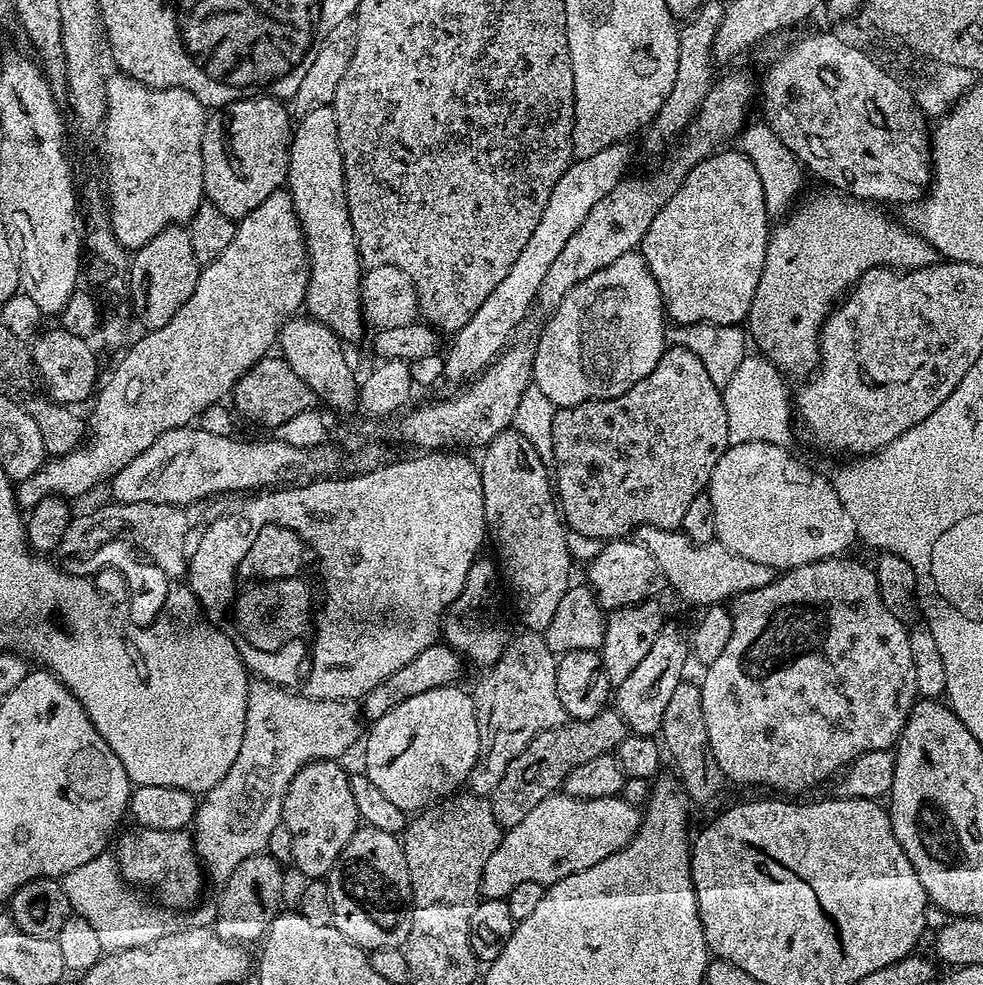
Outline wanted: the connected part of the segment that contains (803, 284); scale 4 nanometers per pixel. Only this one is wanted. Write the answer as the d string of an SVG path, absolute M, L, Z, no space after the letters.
M834 187L822 188L822 191L816 193L810 200L804 201L800 207L795 208L784 218L781 219L771 229L767 242L766 261L763 263L762 275L758 280L758 287L755 290L754 300L751 303L751 308L748 311L748 318L746 321L746 330L748 328L749 339L753 340L757 348L755 348L763 357L771 361L775 367L789 377L800 376L799 378L806 378L813 374L820 364L820 332L824 327L825 321L828 320L829 314L835 308L839 299L841 299L853 284L863 276L864 273L869 272L872 268L894 268L897 270L911 270L914 268L925 268L931 264L937 263L938 253L934 250L934 246L930 246L930 242L926 242L914 230L903 228L896 220L891 220L886 213L883 212L883 207L877 206L875 203L867 200L862 200L856 195L850 195L846 191L838 191Z

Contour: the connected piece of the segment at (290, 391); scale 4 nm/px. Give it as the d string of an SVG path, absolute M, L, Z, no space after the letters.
M279 354L263 356L258 363L250 366L250 370L242 374L236 387L232 389L231 400L231 407L237 413L240 411L250 423L261 424L269 430L275 430L303 411L315 409L318 404L314 390L310 390L310 386L306 386L306 382L302 382L302 378L294 374L294 370L290 370L290 366Z

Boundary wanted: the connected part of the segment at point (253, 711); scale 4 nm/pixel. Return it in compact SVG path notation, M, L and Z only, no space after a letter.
M256 678L253 679L248 686L247 692L247 706L246 706L246 720L243 723L243 736L242 736L242 743L240 749L238 749L238 754L236 758L234 758L234 766L230 766L230 770L226 770L226 778L222 778L222 782L218 782L218 786L214 786L209 792L203 793L202 799L199 801L198 807L196 809L196 819L194 821L194 829L196 828L196 832L194 831L194 847L196 850L197 857L206 865L206 872L207 875L210 877L212 875L212 880L216 883L216 886L222 886L225 882L230 878L230 874L234 874L234 870L238 870L238 866L242 866L242 862L246 862L246 858L250 858L251 856L259 856L261 853L267 849L267 842L270 839L270 834L273 832L274 826L277 826L279 822L282 821L282 806L284 805L284 795L286 794L286 790L288 789L288 784L294 778L294 774L298 774L298 770L302 770L302 766L306 766L309 762L314 760L340 760L343 759L342 757L344 754L348 753L350 748L357 742L357 744L361 741L364 728L362 725L362 720L360 717L360 710L359 707L353 701L345 701L345 700L314 700L310 696L301 693L294 694L292 692L288 692L289 689L282 687L277 683L272 683L266 679Z

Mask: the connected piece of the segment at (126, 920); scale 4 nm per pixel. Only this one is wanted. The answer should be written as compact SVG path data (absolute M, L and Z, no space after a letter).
M111 855L99 856L86 862L86 866L78 866L78 870L70 870L63 876L62 883L73 913L90 922L105 953L145 948L158 942L158 938L177 931L178 923L169 909L156 902L143 904L138 897L132 896L136 894L121 880L116 861Z

